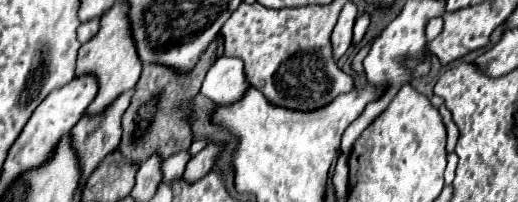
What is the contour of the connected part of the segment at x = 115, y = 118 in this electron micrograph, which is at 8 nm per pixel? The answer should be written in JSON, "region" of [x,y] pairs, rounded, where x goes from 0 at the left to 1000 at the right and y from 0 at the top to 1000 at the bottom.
{"region":[[[237,455],[237,475],[226,475],[218,515],[203,545],[203,574],[160,574],[145,634],[137,644],[141,723],[149,733],[149,762],[156,782],[156,861],[160,891],[176,871],[176,851],[187,832],[187,812],[234,703],[234,574],[245,545],[253,505],[257,455]]]}

